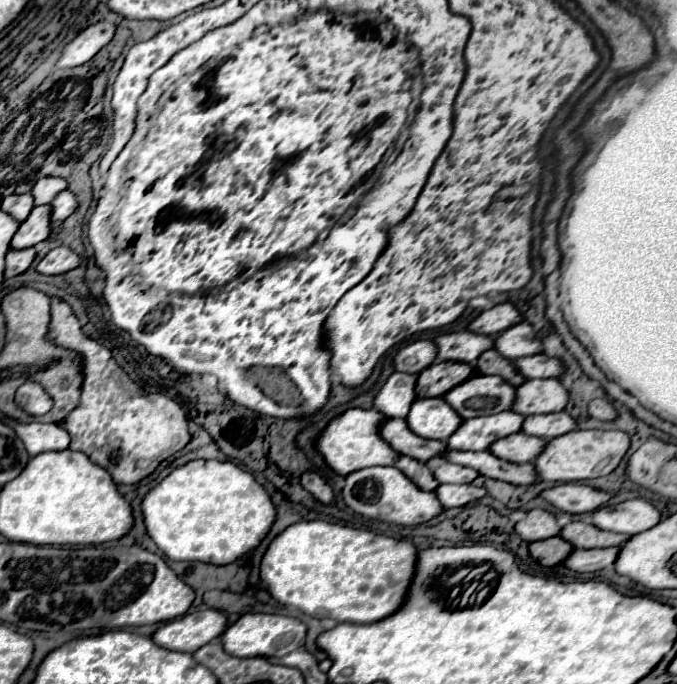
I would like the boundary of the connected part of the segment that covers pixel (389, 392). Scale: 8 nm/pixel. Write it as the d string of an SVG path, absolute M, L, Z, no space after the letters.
M393 373L381 391L375 397L375 409L383 411L387 417L407 417L415 395L417 375L411 373Z

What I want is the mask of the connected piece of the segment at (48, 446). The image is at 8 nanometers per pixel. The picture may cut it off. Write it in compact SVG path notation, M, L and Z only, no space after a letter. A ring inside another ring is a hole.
M1 415L3 423L9 423L19 437L23 437L23 443L27 445L27 451L31 457L45 453L45 451L63 451L69 447L69 433L59 425L43 425L43 423L29 423L29 425L15 425L15 421L7 421L7 417Z

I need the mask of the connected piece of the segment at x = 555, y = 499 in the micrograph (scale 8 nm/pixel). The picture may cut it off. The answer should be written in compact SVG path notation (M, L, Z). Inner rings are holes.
M565 483L565 485L557 485L557 487L551 487L541 493L543 499L547 499L553 507L557 507L565 513L595 511L597 507L601 507L615 495L617 495L617 491L607 493L607 491L599 491L589 485L581 485L581 483Z

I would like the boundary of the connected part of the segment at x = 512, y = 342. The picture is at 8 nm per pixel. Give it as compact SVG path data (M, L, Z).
M523 321L507 331L503 331L497 339L495 339L495 349L499 349L499 353L503 353L503 357L515 361L533 353L541 353L543 351L543 343L537 337L535 329Z

